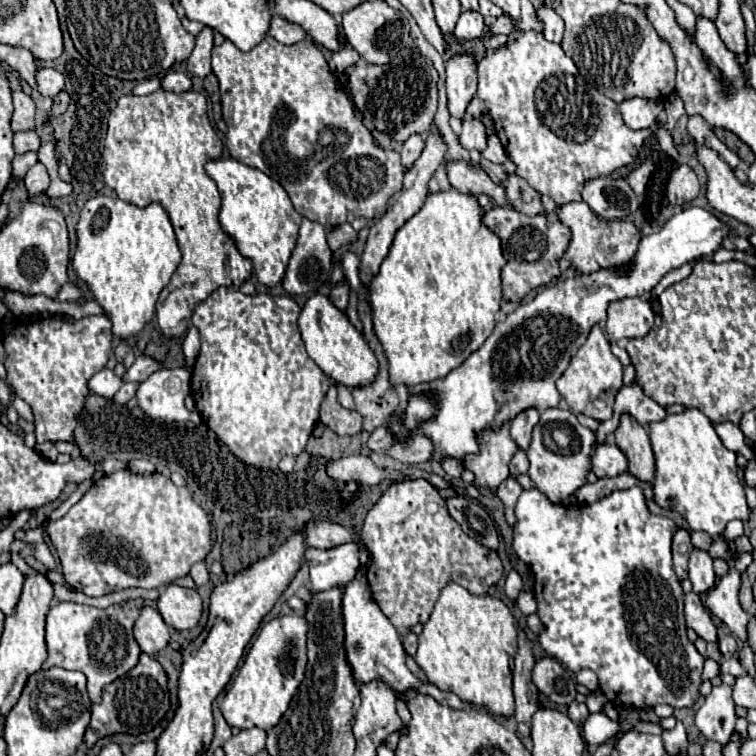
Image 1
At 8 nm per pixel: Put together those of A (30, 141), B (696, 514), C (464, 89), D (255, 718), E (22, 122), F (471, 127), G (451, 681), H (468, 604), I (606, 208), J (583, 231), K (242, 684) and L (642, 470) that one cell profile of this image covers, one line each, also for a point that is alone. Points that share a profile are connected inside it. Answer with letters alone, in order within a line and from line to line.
A
B
C
D K
E
F
G H
I
J
L

